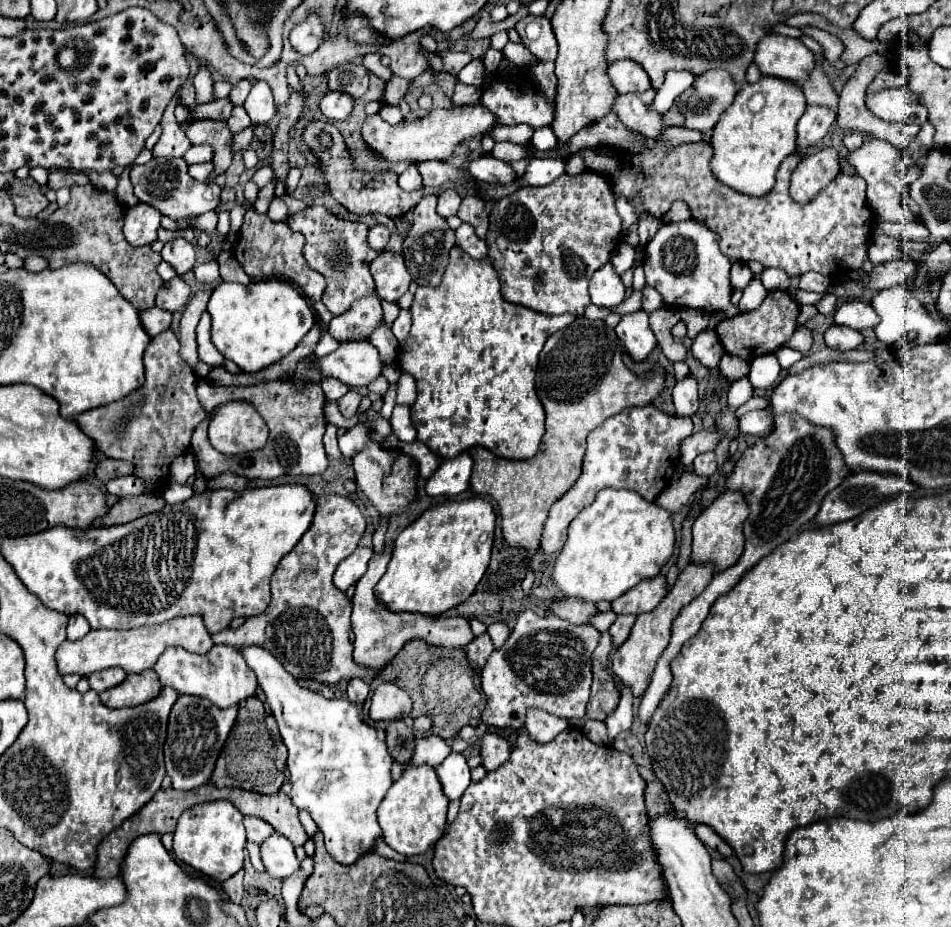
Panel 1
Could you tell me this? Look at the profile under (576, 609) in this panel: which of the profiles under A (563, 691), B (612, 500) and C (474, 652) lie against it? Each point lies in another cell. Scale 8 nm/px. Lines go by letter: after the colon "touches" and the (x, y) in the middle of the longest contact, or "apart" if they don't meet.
A: touches (566, 620)
B: touches (578, 597)
C: apart

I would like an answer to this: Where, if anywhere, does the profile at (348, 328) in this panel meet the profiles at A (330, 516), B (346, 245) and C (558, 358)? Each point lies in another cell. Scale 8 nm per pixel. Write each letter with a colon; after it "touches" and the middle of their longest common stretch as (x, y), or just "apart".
A: apart
B: touches (352, 304)
C: apart

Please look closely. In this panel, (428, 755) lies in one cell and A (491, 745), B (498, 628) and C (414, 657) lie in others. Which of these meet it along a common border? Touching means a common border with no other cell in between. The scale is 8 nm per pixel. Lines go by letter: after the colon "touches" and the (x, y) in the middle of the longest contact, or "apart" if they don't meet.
A: apart
B: apart
C: touches (439, 736)

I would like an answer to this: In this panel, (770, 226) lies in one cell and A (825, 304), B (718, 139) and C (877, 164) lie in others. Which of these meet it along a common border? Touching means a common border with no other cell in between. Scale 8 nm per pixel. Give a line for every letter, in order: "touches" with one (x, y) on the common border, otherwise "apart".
A: apart
B: touches (735, 189)
C: touches (865, 194)

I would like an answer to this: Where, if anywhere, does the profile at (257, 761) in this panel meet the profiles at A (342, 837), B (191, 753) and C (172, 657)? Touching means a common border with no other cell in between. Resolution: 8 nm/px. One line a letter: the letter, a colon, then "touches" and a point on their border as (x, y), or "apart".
A: touches (282, 742)
B: touches (224, 744)
C: touches (246, 698)

